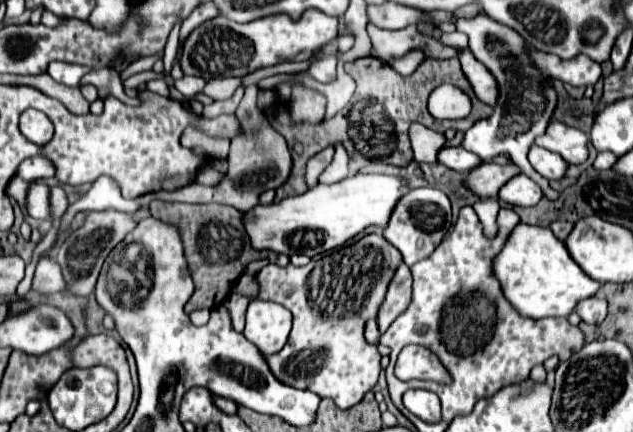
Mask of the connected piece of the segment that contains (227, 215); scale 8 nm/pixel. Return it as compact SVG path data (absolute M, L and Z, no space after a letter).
M154 199L150 201L150 215L170 225L176 225L180 231L188 259L188 269L196 283L196 291L186 305L188 313L202 307L206 309L218 307L228 297L232 281L236 281L244 273L246 265L252 259L258 259L258 251L252 249L246 237L246 229L242 221L244 215L228 205L218 205L218 203L188 205L188 203L168 203Z

